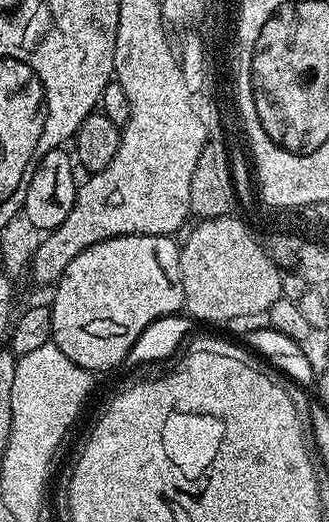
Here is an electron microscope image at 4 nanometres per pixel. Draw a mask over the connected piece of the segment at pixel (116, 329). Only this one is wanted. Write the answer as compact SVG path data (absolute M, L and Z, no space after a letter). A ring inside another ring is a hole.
M167 234L118 236L110 240L102 240L90 248L86 248L78 256L74 256L74 260L70 260L70 264L55 283L56 295L53 296L52 302L50 301L50 309L52 311L52 341L56 343L58 348L62 348L62 352L66 352L66 356L70 356L70 360L74 360L74 364L93 372L112 370L120 361L123 363L127 359L131 346L138 340L138 336L141 336L142 332L145 331L147 325L153 324L160 317L170 317L181 313L184 305L184 293L182 292L182 272L180 271L180 246L178 242L175 242L176 240L175 237Z

